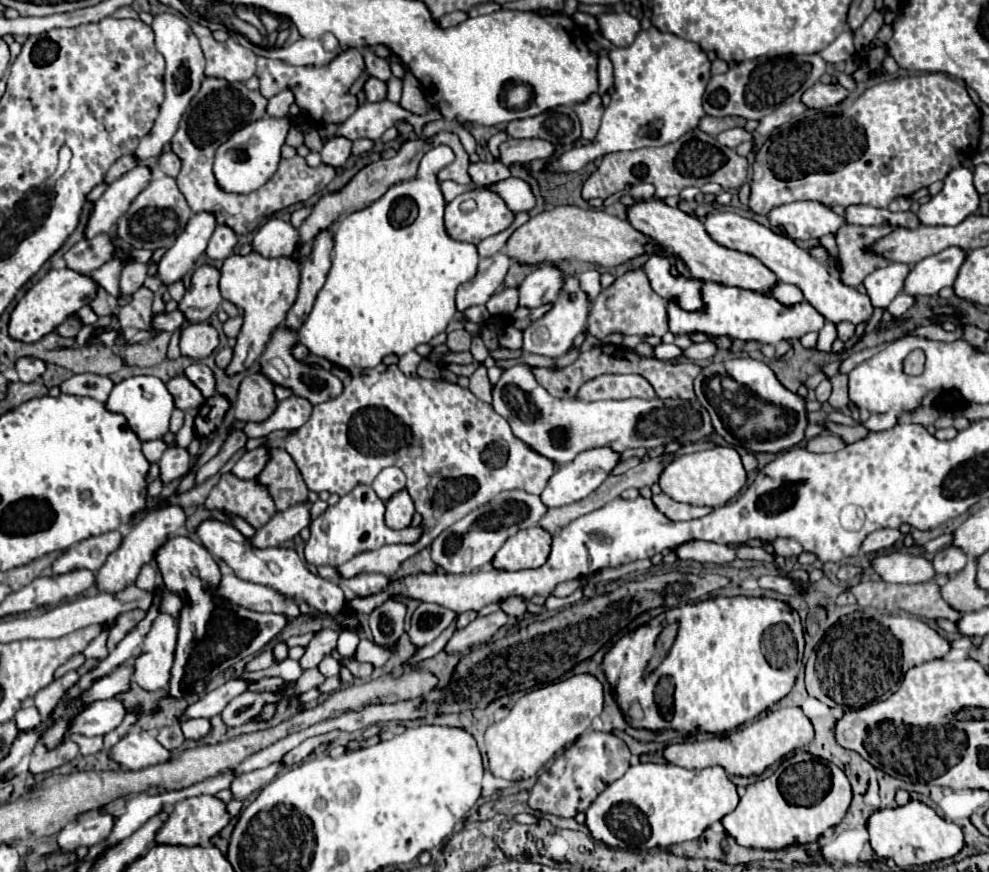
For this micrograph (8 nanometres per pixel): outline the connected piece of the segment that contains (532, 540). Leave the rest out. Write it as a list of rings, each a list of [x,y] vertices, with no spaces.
[[[529,527],[527,531],[519,531],[503,547],[497,551],[493,559],[495,569],[503,571],[521,571],[521,569],[537,569],[541,567],[551,551],[551,533],[543,527]]]

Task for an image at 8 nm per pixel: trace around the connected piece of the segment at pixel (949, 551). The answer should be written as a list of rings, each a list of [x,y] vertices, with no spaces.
[[[945,547],[933,557],[931,563],[933,563],[935,573],[953,577],[955,573],[959,573],[965,567],[967,555],[963,555],[963,551],[955,551],[955,547]]]

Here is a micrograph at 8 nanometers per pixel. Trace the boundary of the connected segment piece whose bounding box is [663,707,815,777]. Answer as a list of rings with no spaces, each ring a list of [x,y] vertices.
[[[785,707],[777,711],[769,711],[765,717],[757,719],[755,723],[733,731],[733,737],[715,737],[709,741],[695,741],[695,743],[679,743],[669,745],[663,755],[669,763],[685,767],[685,769],[705,769],[705,767],[723,767],[729,775],[761,775],[769,765],[773,765],[783,755],[811,743],[815,737],[815,729],[811,721],[799,707]]]

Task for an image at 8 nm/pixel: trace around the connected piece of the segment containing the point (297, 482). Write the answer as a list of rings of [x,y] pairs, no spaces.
[[[269,447],[269,461],[257,475],[257,481],[267,487],[277,511],[285,511],[307,501],[307,485],[303,483],[295,461],[285,449]]]

